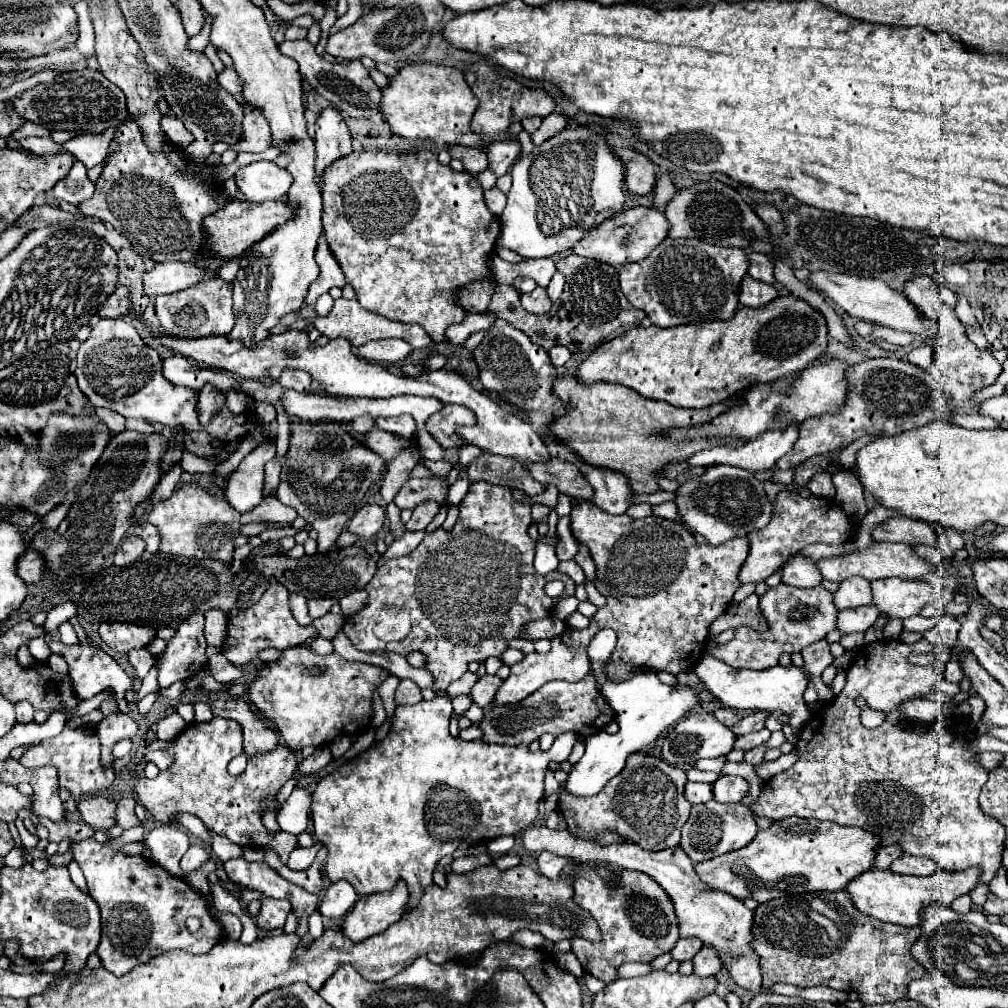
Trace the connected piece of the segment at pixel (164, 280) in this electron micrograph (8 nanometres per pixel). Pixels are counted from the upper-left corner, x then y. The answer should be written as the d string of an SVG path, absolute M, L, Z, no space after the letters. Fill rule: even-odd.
M165 261L157 263L153 271L143 275L143 285L145 293L153 299L157 295L195 287L211 277L217 277L217 273L211 273L211 269L199 269L197 265L183 265L179 261Z

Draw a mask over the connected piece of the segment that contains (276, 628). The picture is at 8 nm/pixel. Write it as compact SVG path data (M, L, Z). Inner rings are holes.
M271 577L265 593L261 595L261 599L257 603L253 603L251 607L247 607L247 609L239 609L237 615L229 619L223 653L233 665L249 663L251 659L255 659L257 651L261 651L261 649L275 647L275 649L283 651L287 647L301 645L307 639L315 639L319 635L315 627L311 625L301 627L295 621L295 617L291 615L291 609L289 609L289 595L291 595L289 589L283 587L275 577Z

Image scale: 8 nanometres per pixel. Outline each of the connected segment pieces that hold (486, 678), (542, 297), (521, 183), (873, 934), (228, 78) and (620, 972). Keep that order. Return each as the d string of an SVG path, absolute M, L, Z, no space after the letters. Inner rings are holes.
M483 675L471 689L471 699L473 703L477 703L481 709L487 709L495 703L495 693L499 691L499 687L503 685L503 679L499 679L497 675Z
M537 287L531 293L523 293L521 295L521 305L523 305L525 311L529 311L533 315L543 315L551 309L551 301L547 301L547 293L541 287Z
M563 129L511 167L513 185L501 215L503 233L497 247L509 247L527 259L569 251L595 225L623 209L623 173L623 163L595 131Z
M845 891L785 895L761 903L753 911L751 949L759 955L763 989L773 983L801 987L827 985L839 991L857 991L863 1003L891 1003L907 997L907 985L925 975L909 949L919 927L901 927L859 913Z
M225 67L225 69L217 75L217 81L219 81L219 85L221 85L227 93L231 93L231 95L239 95L239 93L241 93L241 89L239 89L239 77L237 77L237 73L235 73L233 69Z
M623 963L617 969L617 977L635 977L635 975L643 975L649 971L651 971L651 967L647 963Z

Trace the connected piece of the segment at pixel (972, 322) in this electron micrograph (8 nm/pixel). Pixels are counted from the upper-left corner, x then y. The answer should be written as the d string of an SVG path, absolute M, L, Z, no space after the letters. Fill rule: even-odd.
M959 295L959 301L957 301L957 307L955 307L955 313L957 313L959 321L961 321L965 327L979 327L977 319L975 319L975 315L973 315L973 309L971 309L971 305L969 305L969 301L967 301L967 297Z

